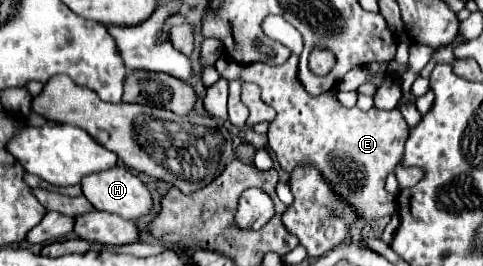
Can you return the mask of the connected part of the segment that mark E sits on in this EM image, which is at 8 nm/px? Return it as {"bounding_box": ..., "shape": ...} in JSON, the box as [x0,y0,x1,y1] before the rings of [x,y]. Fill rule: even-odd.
{"bounding_box":[216,16,416,244],"shape":[[[268,16],[262,28],[266,30],[268,38],[278,40],[292,50],[292,58],[286,64],[274,68],[258,62],[254,66],[242,68],[234,62],[228,62],[228,58],[224,58],[222,54],[216,62],[216,70],[228,82],[240,80],[260,86],[262,100],[276,110],[276,118],[268,128],[268,146],[282,170],[290,172],[300,162],[316,164],[324,178],[328,178],[332,190],[336,190],[342,198],[348,198],[352,206],[358,206],[356,212],[360,214],[360,222],[356,222],[356,226],[352,228],[352,240],[356,238],[358,244],[364,224],[378,216],[392,216],[392,202],[396,202],[396,198],[384,190],[384,180],[388,172],[392,172],[394,166],[402,160],[404,144],[410,134],[400,114],[400,106],[406,102],[416,102],[416,98],[412,92],[406,92],[394,110],[370,108],[368,112],[362,112],[358,108],[340,106],[334,94],[310,96],[300,86],[300,82],[296,82],[298,54],[302,50],[300,32],[296,32],[296,28],[280,16]]]}

